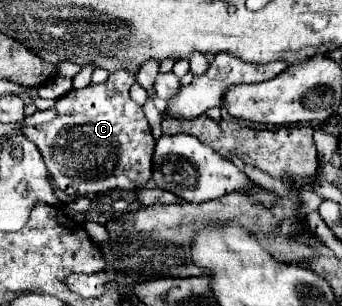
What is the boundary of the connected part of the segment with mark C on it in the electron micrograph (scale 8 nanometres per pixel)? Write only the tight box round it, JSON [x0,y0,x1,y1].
[21,72,155,196]

